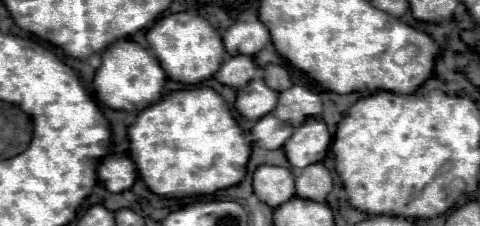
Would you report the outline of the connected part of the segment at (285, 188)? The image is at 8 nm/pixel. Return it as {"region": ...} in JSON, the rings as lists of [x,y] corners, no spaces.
{"region":[[[259,166],[253,174],[253,190],[261,202],[277,208],[295,196],[295,178],[287,168]]]}

